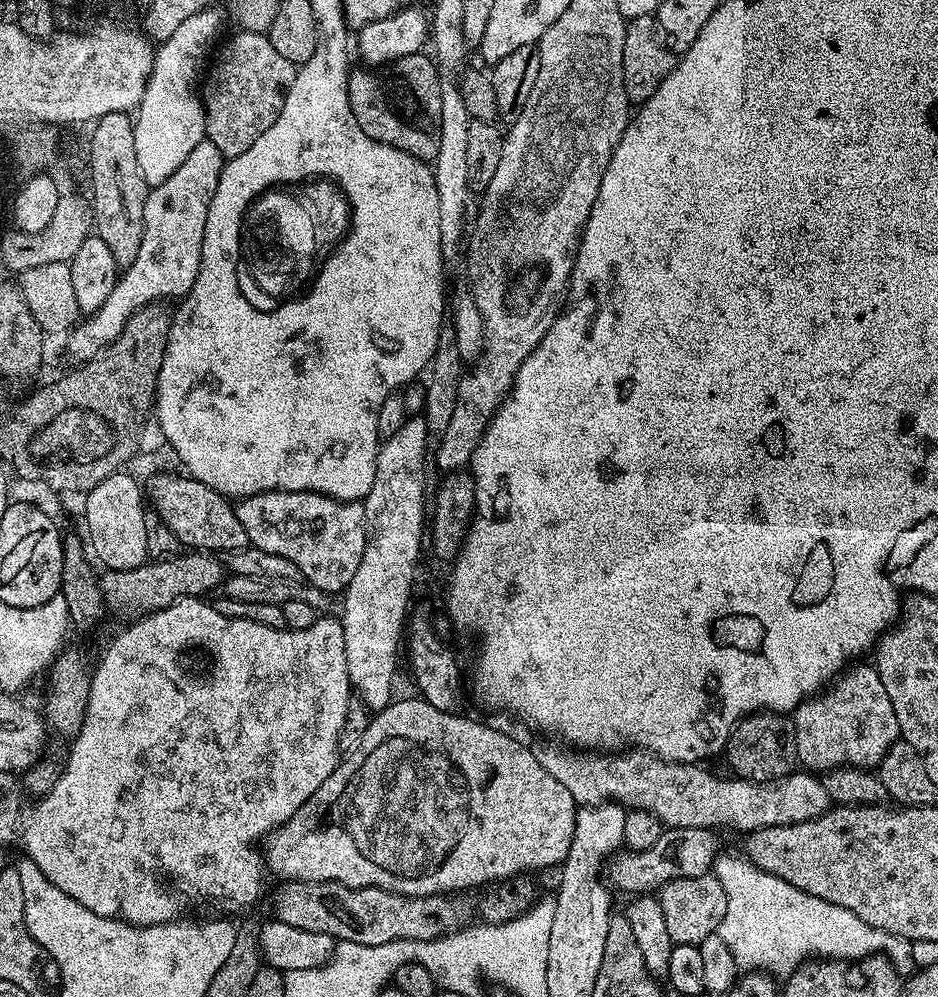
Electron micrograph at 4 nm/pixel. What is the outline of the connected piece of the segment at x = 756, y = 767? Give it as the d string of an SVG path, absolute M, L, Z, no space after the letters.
M761 710L744 717L732 729L728 739L726 757L728 756L728 764L736 771L733 773L739 779L752 780L756 784L771 784L772 781L780 780L797 771L797 750L798 742L791 715Z

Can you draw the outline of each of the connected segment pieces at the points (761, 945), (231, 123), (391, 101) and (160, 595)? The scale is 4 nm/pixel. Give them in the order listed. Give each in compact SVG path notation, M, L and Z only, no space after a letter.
M717 855L714 865L714 875L718 882L722 882L722 890L726 890L726 918L722 918L718 935L722 942L726 942L726 946L730 946L730 954L734 954L737 969L755 970L776 978L787 978L809 958L860 960L864 956L877 954L887 957L901 974L911 973L917 967L916 956L912 953L913 941L890 934L886 930L878 930L862 922L858 914L842 906L834 906L834 902L814 898L814 894L806 894L798 890L798 886L790 886L790 882L758 870L758 866L751 864L743 855L724 855Z
M239 30L233 33L219 45L216 61L214 56L206 72L208 85L202 88L204 135L218 146L225 158L250 150L256 139L274 126L297 70L297 65L286 62L286 58L270 46L265 33Z
M419 51L409 56L401 56L399 60L394 60L379 70L369 70L364 66L353 67L348 74L348 97L350 110L358 126L362 126L362 134L386 146L394 146L414 158L432 162L435 161L438 146L442 142L442 86L435 59L431 55L424 55L423 51Z
M184 550L178 556L156 558L136 569L105 571L99 583L109 609L113 608L120 616L139 618L162 610L184 596L207 597L207 592L215 588L217 591L225 579L226 568L217 555L203 550Z

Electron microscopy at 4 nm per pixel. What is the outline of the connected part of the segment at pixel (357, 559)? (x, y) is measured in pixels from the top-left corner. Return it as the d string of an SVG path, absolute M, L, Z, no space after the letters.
M259 492L253 496L245 496L235 501L234 507L238 514L238 522L242 522L243 528L246 530L246 538L251 547L258 550L266 550L266 554L278 554L281 558L290 558L290 562L294 562L294 566L298 566L301 577L313 588L322 590L329 594L343 593L346 586L350 586L350 578L354 578L358 566L362 562L362 554L366 550L366 514L364 513L364 505L359 500L335 500L329 496L323 496L317 492Z

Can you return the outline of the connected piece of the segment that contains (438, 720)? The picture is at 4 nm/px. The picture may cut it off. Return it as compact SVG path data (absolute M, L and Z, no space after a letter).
M400 698L393 699L391 704L379 709L371 717L369 724L366 726L366 732L362 736L362 740L358 742L355 749L347 753L337 763L336 769L330 774L330 778L326 778L326 782L322 782L322 786L318 786L318 790L313 794L305 804L300 806L298 810L284 823L283 831L287 832L309 832L310 835L316 836L320 832L320 836L324 840L328 840L328 844L332 848L336 848L340 844L340 840L372 840L372 844L377 848L377 852L336 852L333 856L276 856L270 860L270 872L276 876L284 875L284 878L295 878L297 880L305 880L306 882L326 882L327 880L334 880L339 884L345 884L351 888L381 888L382 890L390 890L397 892L403 896L438 896L441 894L460 894L465 890L463 888L476 888L479 884L492 884L495 880L504 880L500 882L508 882L513 878L523 877L525 874L532 874L528 872L536 872L539 868L552 868L563 864L567 858L567 852L570 850L571 840L574 838L575 818L578 805L576 799L570 794L570 790L566 790L566 786L562 786L562 782L557 782L551 774L542 770L542 766L538 762L535 751L531 747L527 748L520 740L515 740L512 736L507 736L504 732L499 732L496 728L491 728L488 724L479 724L476 720L471 720L468 716L456 716L455 711L443 712L438 710L438 706L430 706L430 702L426 702L423 698L415 698L416 700L400 700Z

